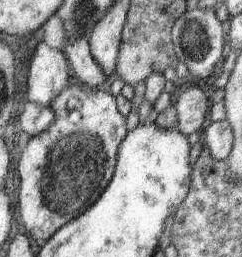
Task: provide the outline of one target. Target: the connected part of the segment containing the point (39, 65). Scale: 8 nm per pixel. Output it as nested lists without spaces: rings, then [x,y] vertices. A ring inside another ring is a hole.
[[[44,41],[27,59],[27,68],[28,99],[43,107],[50,107],[51,100],[73,80],[64,52]]]

